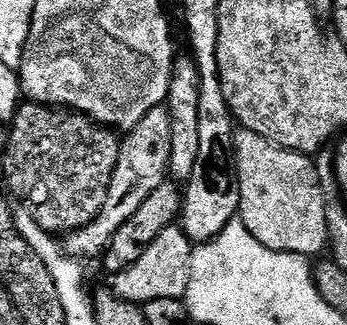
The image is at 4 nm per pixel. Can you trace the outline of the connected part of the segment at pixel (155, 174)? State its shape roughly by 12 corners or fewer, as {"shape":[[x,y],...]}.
{"shape":[[168,110],[121,137],[103,208],[66,233],[66,255],[105,256],[116,230],[167,183]]}

